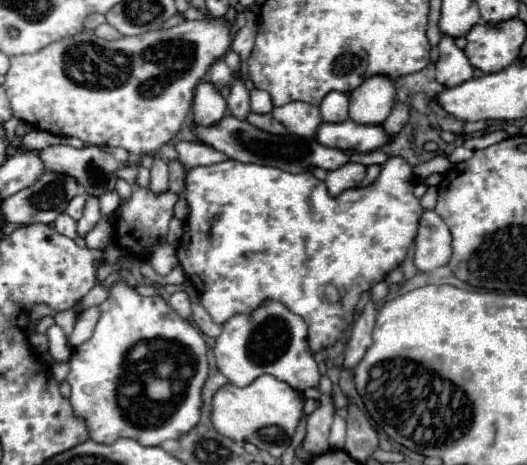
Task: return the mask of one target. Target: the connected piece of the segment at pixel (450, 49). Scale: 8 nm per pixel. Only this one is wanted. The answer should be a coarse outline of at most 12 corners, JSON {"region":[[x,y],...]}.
{"region":[[442,34],[437,82],[445,88],[473,78],[473,66],[451,36]]}

